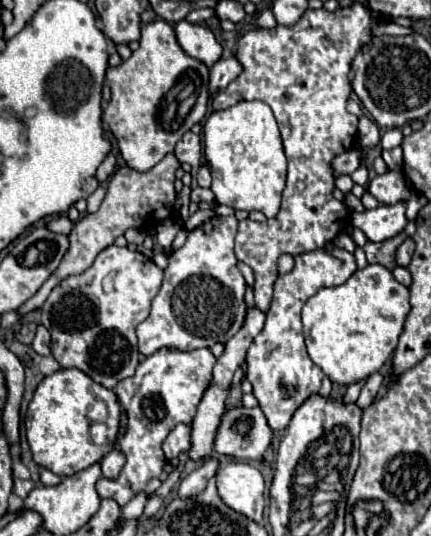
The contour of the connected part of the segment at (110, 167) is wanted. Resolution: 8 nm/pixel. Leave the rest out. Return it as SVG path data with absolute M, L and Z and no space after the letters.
M110 153L96 171L96 177L100 183L106 182L116 170L116 158Z

